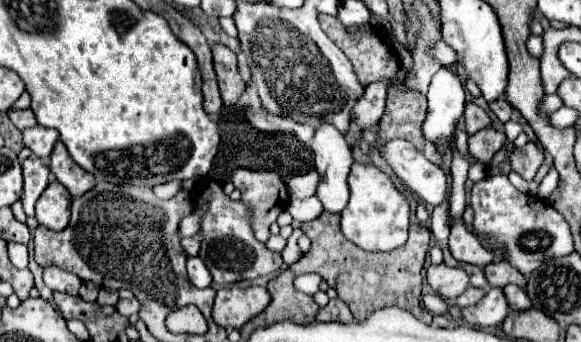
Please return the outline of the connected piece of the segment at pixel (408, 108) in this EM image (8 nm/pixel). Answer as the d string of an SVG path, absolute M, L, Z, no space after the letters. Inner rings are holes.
M402 83L390 87L384 117L380 119L380 143L402 137L414 143L432 163L440 165L442 155L422 137L422 123L426 119L426 99L420 93L406 91Z

